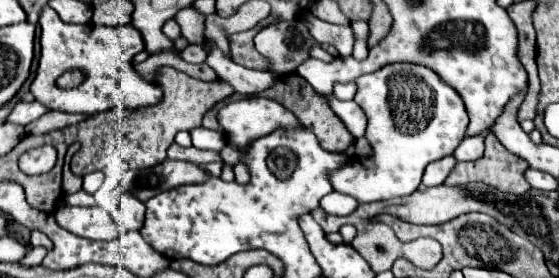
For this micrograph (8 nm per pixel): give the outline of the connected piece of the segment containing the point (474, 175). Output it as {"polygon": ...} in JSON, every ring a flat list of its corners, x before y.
{"polygon":[[487,134,483,158,475,162,459,162,445,184,483,182,505,194,523,194,529,188,524,176,528,167,525,160,513,156,493,134]]}

